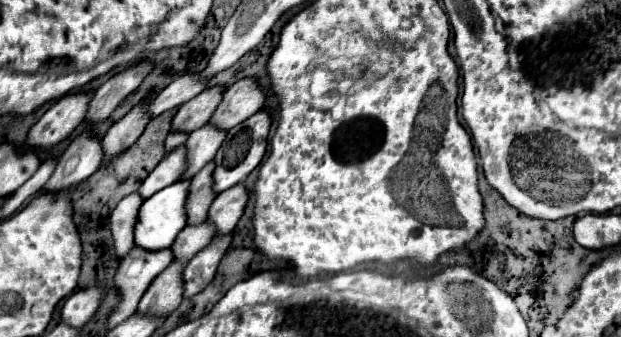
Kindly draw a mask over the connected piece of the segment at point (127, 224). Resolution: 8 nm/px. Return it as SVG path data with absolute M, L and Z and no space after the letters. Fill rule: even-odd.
M138 192L126 196L118 206L116 210L112 212L110 216L110 228L112 228L112 234L114 234L114 244L116 244L116 252L118 256L126 256L126 252L132 248L132 230L136 226L136 212L140 210L142 206L142 198Z

